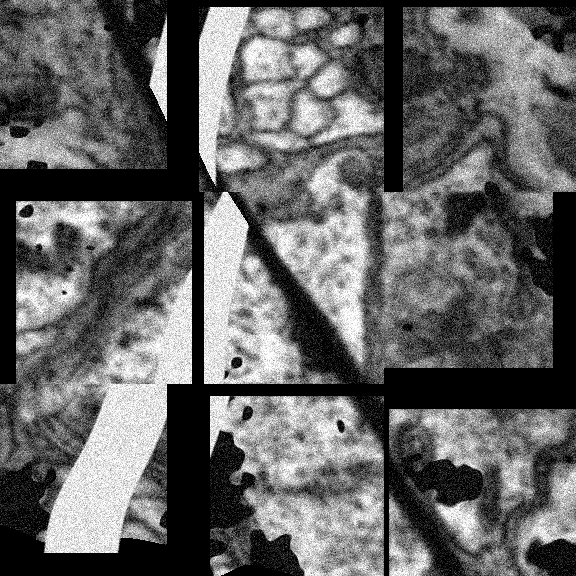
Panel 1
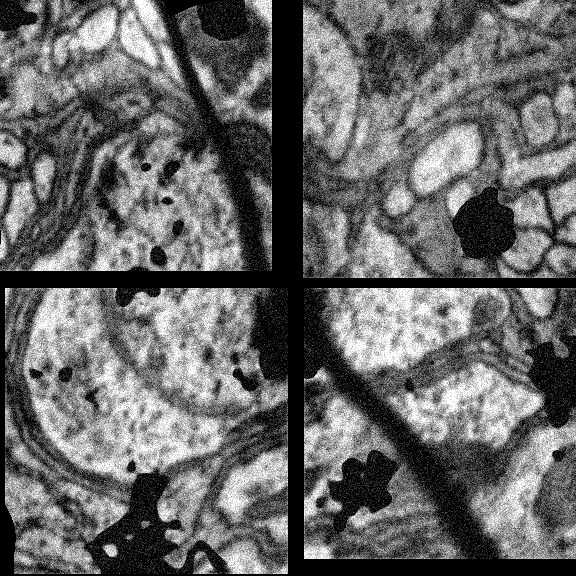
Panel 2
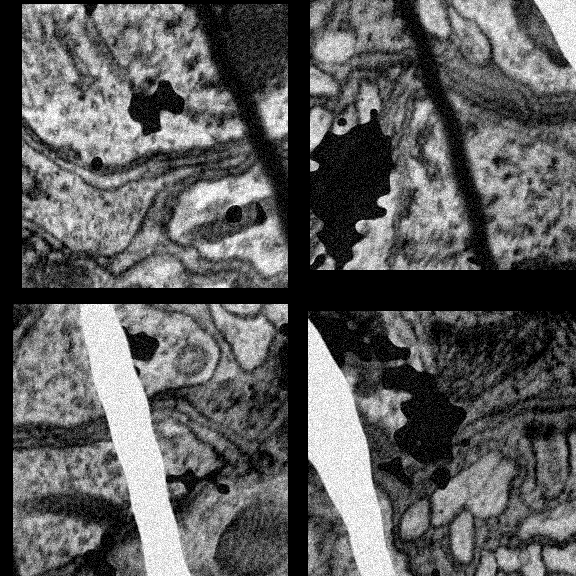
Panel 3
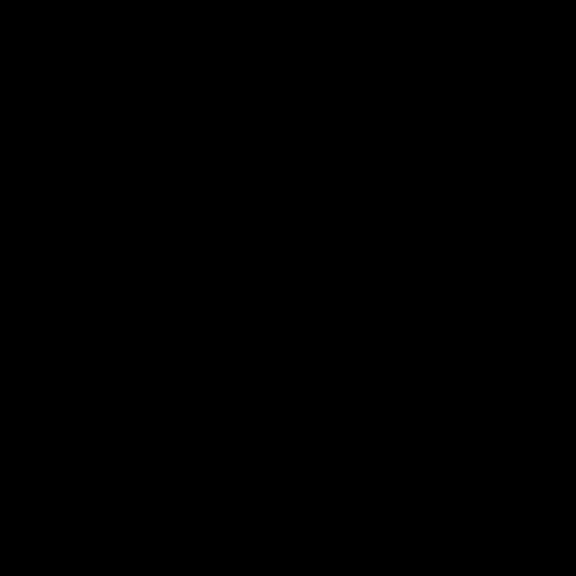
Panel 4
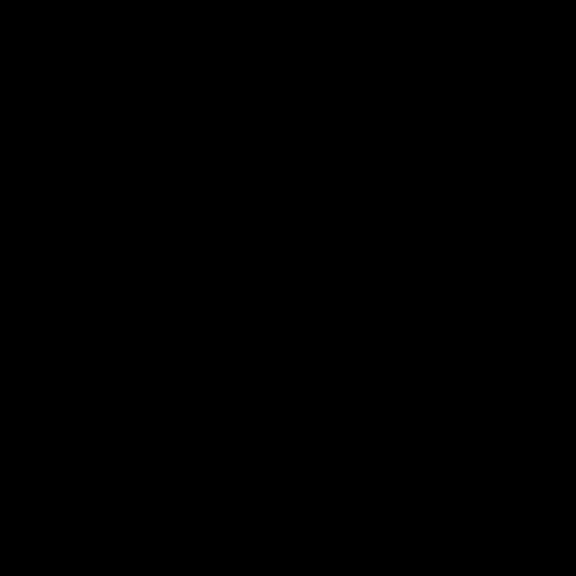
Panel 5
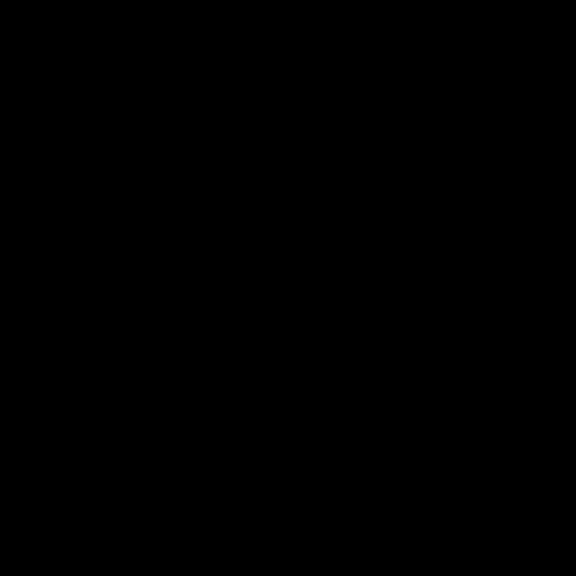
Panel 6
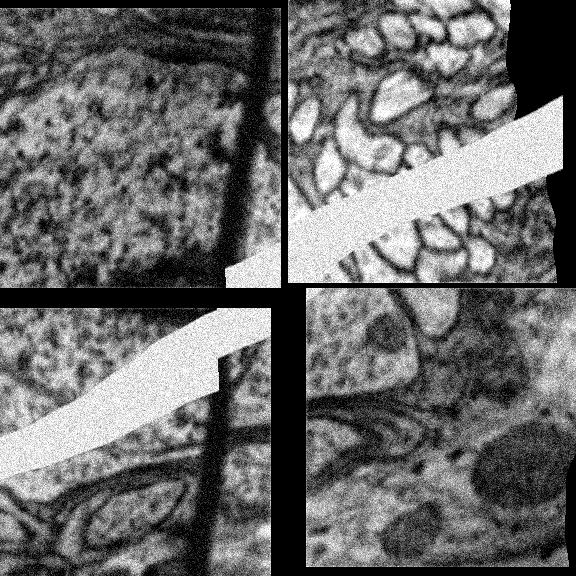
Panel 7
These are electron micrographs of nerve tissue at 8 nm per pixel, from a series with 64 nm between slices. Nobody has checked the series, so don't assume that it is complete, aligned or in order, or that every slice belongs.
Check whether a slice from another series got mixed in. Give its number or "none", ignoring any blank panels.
none

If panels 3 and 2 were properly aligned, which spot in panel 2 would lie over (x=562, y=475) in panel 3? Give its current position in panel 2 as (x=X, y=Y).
(x=545, y=111)

